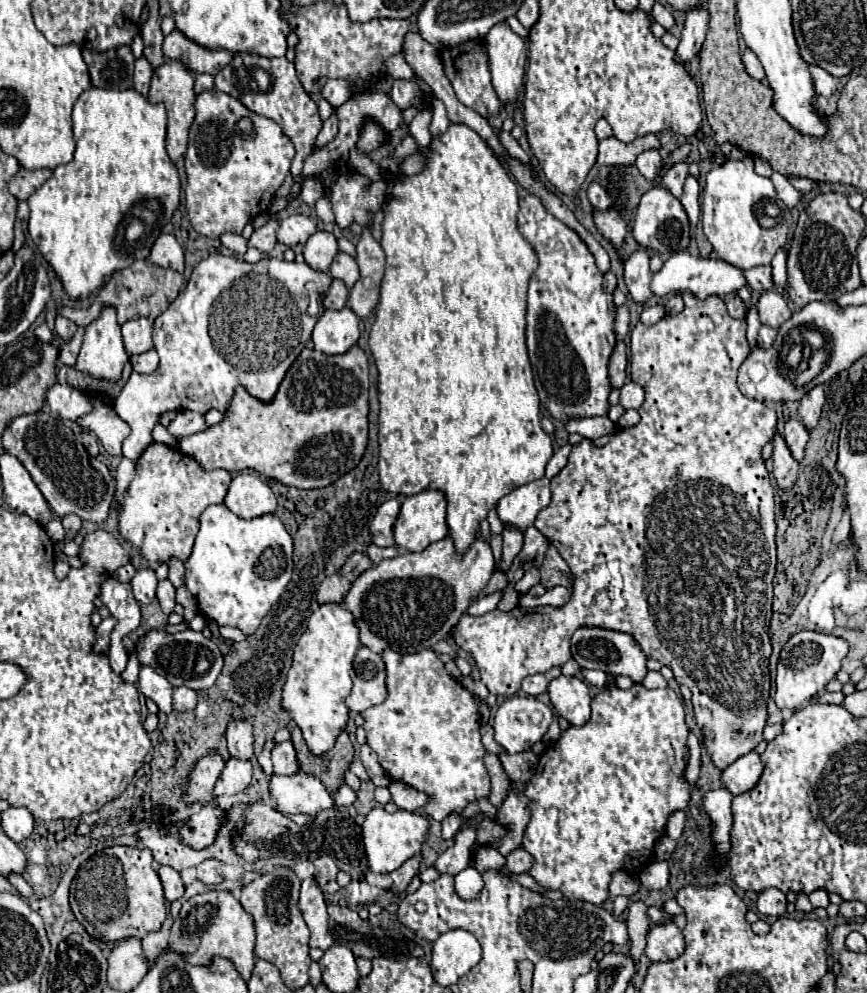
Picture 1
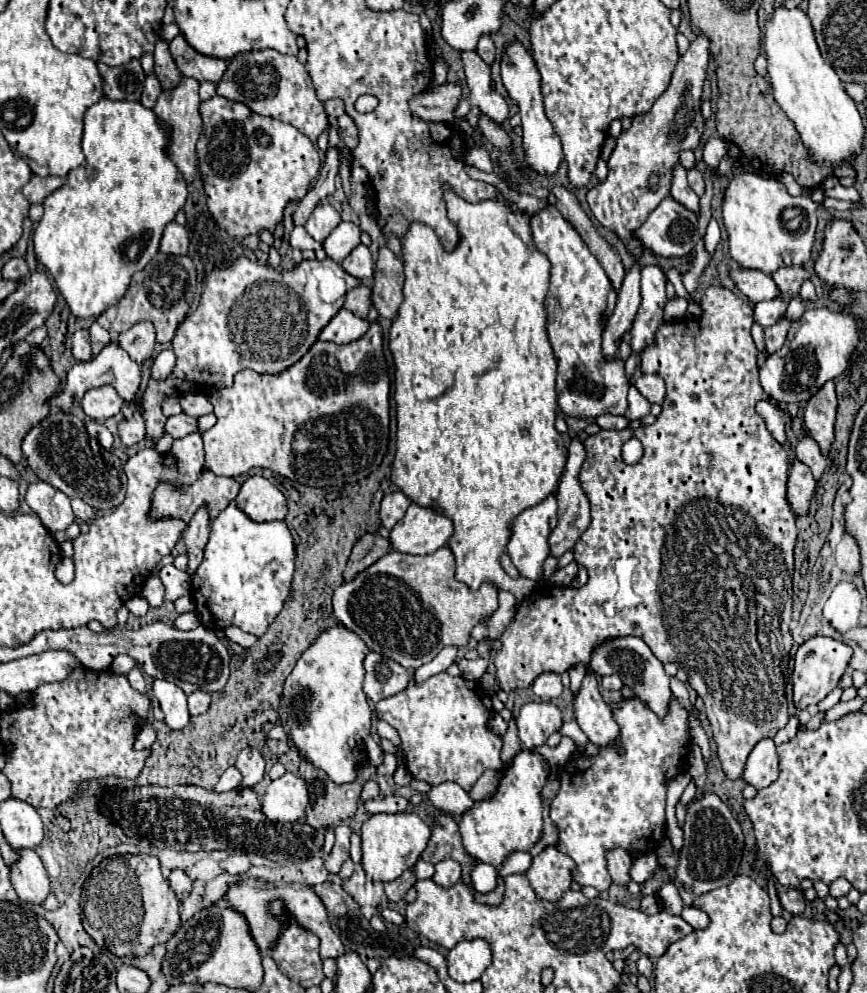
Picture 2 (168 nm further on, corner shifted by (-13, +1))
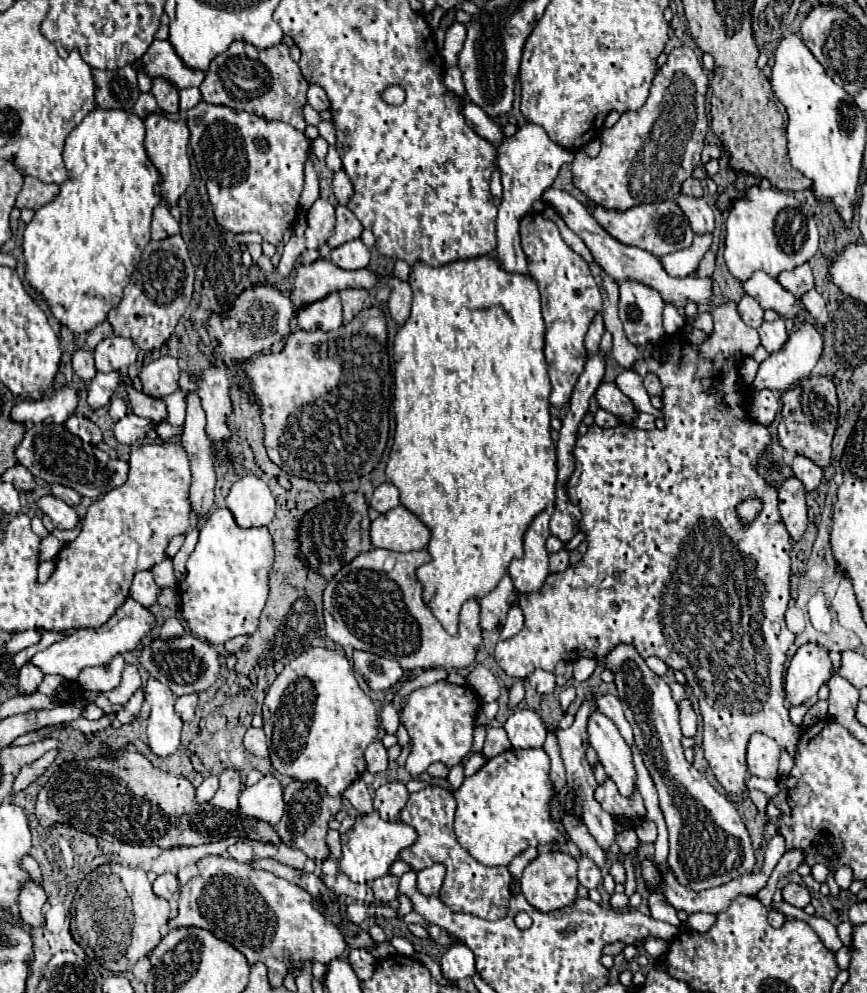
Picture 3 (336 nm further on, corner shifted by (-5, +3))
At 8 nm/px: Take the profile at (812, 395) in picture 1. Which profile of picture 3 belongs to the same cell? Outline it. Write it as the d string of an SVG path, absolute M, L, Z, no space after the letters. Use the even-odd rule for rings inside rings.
M811 376L801 380L783 396L783 410L779 422L779 442L787 452L803 454L817 466L825 468L831 460L831 440L837 426L837 396L835 384L827 376Z

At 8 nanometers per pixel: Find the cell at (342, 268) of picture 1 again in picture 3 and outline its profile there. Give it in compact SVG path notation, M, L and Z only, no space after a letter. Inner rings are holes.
M357 238L331 250L331 262L343 270L361 270L361 268L367 268L369 264L369 250Z

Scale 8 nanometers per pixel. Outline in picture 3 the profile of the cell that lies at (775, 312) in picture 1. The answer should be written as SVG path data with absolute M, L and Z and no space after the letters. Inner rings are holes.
M745 294L743 300L737 304L737 310L739 310L739 314L747 326L759 328L763 324L763 308L755 302L755 298Z

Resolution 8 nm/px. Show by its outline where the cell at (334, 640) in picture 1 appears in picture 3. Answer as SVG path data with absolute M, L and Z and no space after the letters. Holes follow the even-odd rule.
M309 648L295 660L291 660L269 688L263 704L263 730L269 740L269 756L273 766L297 780L319 782L331 796L341 796L343 790L355 782L367 768L363 752L377 740L379 722L377 708L359 688L351 660L337 650Z

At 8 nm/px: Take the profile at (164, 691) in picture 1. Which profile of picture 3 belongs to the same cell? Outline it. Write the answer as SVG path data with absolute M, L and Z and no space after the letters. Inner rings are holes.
M149 678L145 686L145 700L151 704L151 716L147 726L149 746L157 756L169 756L179 748L181 718L175 714L173 704L177 700L167 686Z

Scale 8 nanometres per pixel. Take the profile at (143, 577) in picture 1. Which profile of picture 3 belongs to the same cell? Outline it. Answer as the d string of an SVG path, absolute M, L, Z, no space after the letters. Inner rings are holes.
M137 572L131 584L131 598L141 606L151 608L153 604L157 604L157 596L159 596L159 588L151 572Z

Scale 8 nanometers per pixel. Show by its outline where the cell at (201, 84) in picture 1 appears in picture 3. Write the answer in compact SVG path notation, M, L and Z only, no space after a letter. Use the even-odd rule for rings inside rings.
M187 88L187 90L179 92L179 108L181 108L181 112L187 112L195 104L199 104L201 100L203 98L201 98L201 92L197 88Z

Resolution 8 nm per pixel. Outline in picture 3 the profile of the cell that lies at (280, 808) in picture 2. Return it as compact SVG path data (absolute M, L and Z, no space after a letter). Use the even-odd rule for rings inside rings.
M267 774L257 784L245 788L239 796L239 810L249 818L277 824L285 810L281 782Z

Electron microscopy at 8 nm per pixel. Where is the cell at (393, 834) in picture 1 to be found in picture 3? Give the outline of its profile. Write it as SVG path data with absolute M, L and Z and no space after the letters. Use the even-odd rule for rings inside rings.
M377 810L369 814L361 814L355 820L355 826L341 836L343 854L339 858L339 866L353 882L359 882L359 884L373 882L375 878L389 874L389 868L399 858L401 850L405 850L407 846L413 846L415 838L417 838L415 828L409 824L397 822L397 820L383 820Z

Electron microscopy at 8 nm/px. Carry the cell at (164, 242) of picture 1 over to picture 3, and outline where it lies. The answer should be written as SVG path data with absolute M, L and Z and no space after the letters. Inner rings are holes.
M163 202L153 212L151 238L153 240L163 240L163 238L169 238L171 234L179 234L179 222L169 214L169 206Z

